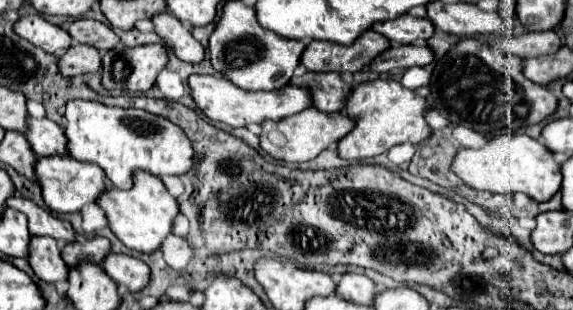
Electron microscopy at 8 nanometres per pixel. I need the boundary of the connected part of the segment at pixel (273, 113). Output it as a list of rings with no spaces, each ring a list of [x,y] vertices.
[[[189,76],[189,86],[191,86],[191,96],[199,110],[209,116],[211,120],[225,122],[233,128],[243,128],[249,124],[261,124],[265,120],[283,120],[291,114],[297,114],[309,106],[313,106],[311,92],[301,86],[285,86],[283,90],[271,90],[271,92],[247,92],[237,88],[229,80],[219,80],[215,76]]]

